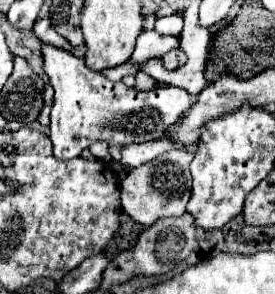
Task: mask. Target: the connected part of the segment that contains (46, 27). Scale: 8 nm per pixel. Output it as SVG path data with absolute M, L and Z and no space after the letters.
M44 16L44 18L38 18L38 20L36 20L34 32L36 32L36 36L38 36L42 42L52 42L54 46L64 46L66 50L72 50L72 46L68 46L68 42L64 42L64 38L60 38L60 36L56 34L56 30L54 30L49 16Z

